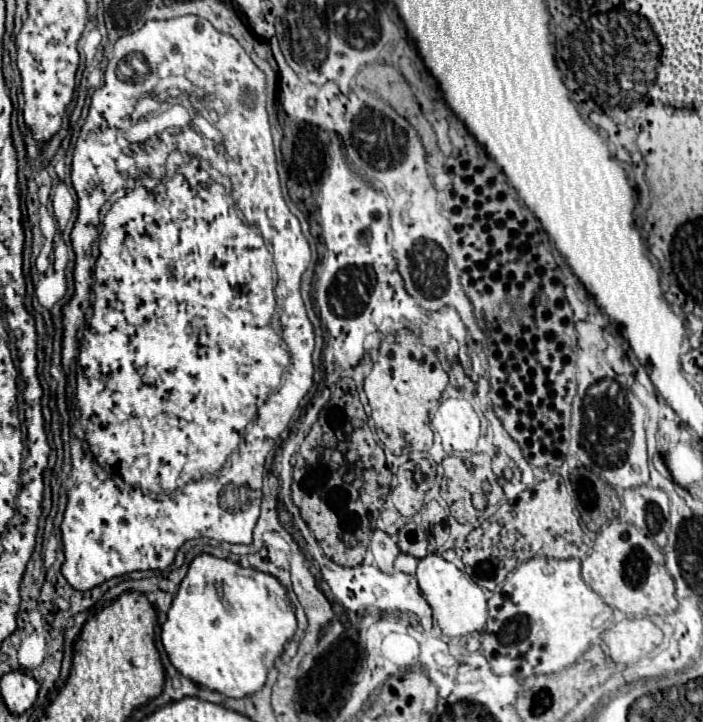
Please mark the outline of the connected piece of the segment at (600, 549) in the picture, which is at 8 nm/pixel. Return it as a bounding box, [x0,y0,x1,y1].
[582,521,678,617]

